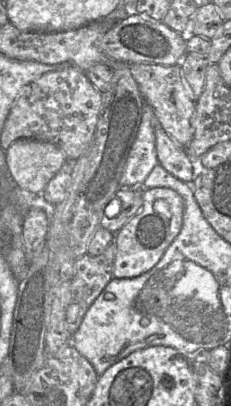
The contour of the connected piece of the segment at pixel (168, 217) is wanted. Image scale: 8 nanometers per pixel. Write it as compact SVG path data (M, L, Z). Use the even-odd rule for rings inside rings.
M166 187L143 189L142 199L140 211L115 234L114 278L135 278L151 270L181 231L184 200L176 191Z

